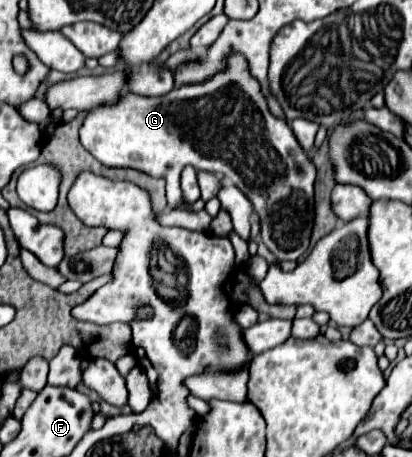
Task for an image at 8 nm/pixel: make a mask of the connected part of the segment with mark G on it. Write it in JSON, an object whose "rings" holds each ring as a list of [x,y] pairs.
{"rings":[[[240,52],[228,54],[224,70],[216,72],[208,80],[184,84],[158,98],[146,98],[128,92],[118,100],[116,106],[100,106],[90,110],[80,128],[80,142],[98,162],[108,168],[134,168],[150,176],[166,178],[168,198],[172,196],[172,188],[178,188],[180,172],[188,164],[196,170],[222,174],[252,202],[262,224],[262,242],[280,262],[298,260],[310,246],[310,234],[314,226],[312,198],[316,166],[314,162],[310,162],[306,152],[300,150],[300,144],[296,142],[296,136],[292,134],[288,122],[276,118],[268,110],[260,82],[252,78],[248,60]]]}

